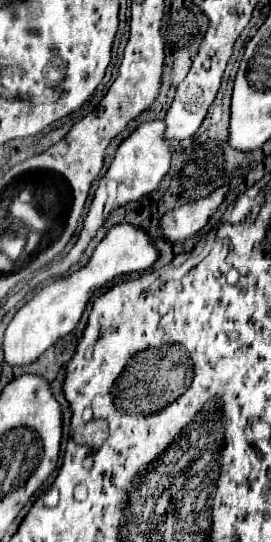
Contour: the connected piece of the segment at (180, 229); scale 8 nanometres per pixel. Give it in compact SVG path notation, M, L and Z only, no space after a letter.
M227 186L215 190L211 196L195 200L195 202L187 202L179 208L173 208L169 212L165 212L161 216L161 234L167 242L179 242L179 240L187 240L191 238L195 232L199 232L207 220L215 214L215 210L221 206L225 194L227 194Z

